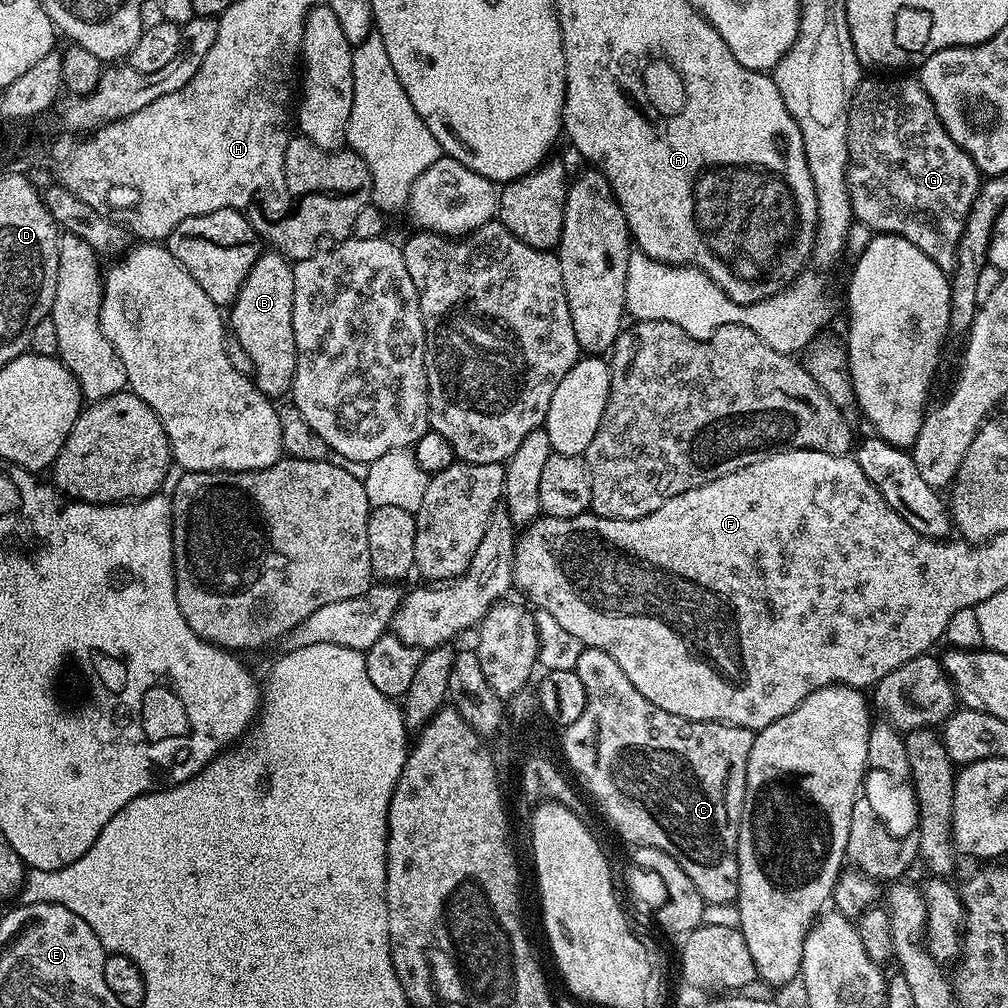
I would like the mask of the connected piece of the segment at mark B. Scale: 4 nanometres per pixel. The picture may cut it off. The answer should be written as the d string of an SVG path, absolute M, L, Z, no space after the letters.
M275 250L261 251L246 282L238 290L230 305L231 335L250 354L254 362L254 383L269 398L287 397L292 391L296 369L294 346L294 274L287 256Z

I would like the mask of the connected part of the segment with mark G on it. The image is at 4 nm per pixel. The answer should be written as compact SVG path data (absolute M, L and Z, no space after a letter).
M861 79L859 86L850 102L848 111L848 189L850 190L850 202L852 203L852 215L861 224L872 229L873 233L886 236L901 236L906 238L906 242L914 242L934 266L938 266L944 272L949 274L956 271L958 262L958 242L962 238L962 230L966 226L966 218L970 214L970 206L976 197L976 191L980 189L982 183L982 173L976 169L975 162L966 154L964 148L950 138L950 134L942 126L942 122L936 117L934 106L930 98L925 94L923 86L919 79L912 80L868 80Z

